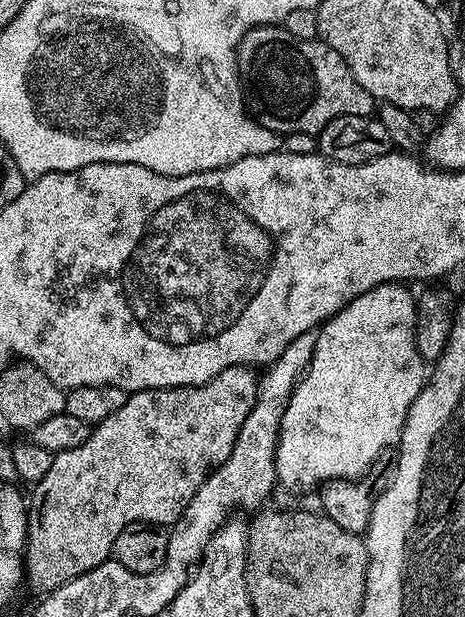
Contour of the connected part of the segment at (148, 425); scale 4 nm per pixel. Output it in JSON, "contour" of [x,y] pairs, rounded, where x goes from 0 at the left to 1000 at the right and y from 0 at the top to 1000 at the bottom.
{"contour":[[[495,595],[475,605],[467,605],[467,611],[458,611],[447,621],[434,621],[428,627],[348,627],[346,630],[320,630],[318,634],[280,635],[269,650],[269,656],[260,656],[260,663],[252,663],[252,669],[226,676],[226,682],[202,687],[196,692],[191,708],[183,708],[183,715],[174,715],[174,721],[166,721],[166,728],[140,728],[138,731],[120,731],[114,736],[114,754],[105,754],[105,767],[97,767],[97,773],[88,773],[84,783],[73,784],[69,802],[62,802],[62,820],[58,825],[58,883],[54,888],[54,945],[67,950],[82,961],[99,961],[123,955],[131,948],[140,948],[140,942],[157,942],[157,935],[174,935],[174,929],[191,929],[191,922],[200,922],[209,916],[232,911],[241,904],[239,887],[252,877],[252,864],[260,864],[260,857],[275,854],[280,848],[331,848],[335,851],[374,851],[389,838],[389,831],[398,825],[398,818],[424,799],[424,793],[432,793],[432,786],[445,778],[447,768],[473,757],[488,746],[492,734],[501,734],[501,721],[510,715],[510,702],[518,702],[518,689],[527,686],[527,676],[535,676],[535,663],[544,663],[548,645],[553,643],[553,630],[557,629],[559,609],[551,606],[538,595]]]}

